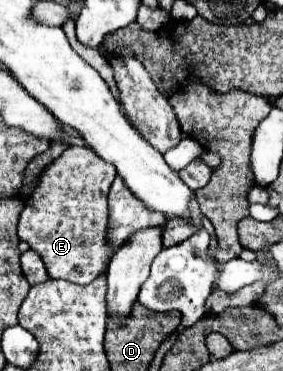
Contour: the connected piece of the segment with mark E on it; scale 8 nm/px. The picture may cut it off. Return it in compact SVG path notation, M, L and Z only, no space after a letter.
M68 147L62 157L58 157L54 163L46 167L46 171L40 175L40 181L36 185L36 191L32 197L24 199L26 207L20 215L18 223L18 235L22 241L28 241L30 249L40 253L48 275L52 279L66 279L72 283L88 285L98 275L102 275L110 263L110 245L106 239L108 229L108 191L116 177L114 165L102 161L92 149L88 147Z

